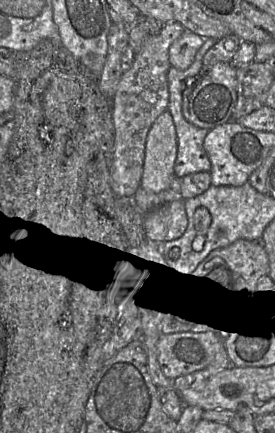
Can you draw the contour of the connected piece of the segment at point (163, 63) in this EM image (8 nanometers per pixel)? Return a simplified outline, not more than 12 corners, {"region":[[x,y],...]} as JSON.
{"region":[[164,24],[123,72],[112,98],[112,188],[142,187],[147,134],[167,110]]}

